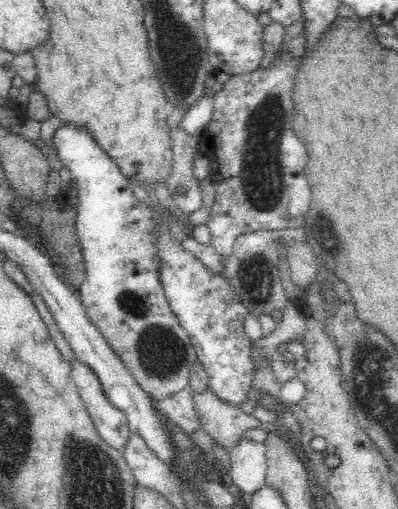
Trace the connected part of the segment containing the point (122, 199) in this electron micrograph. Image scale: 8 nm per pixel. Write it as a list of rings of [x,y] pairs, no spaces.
[[[60,124],[52,139],[63,167],[68,168],[71,173],[79,201],[75,226],[84,256],[85,276],[78,295],[80,302],[84,304],[86,316],[100,330],[112,351],[121,358],[138,386],[151,399],[159,402],[167,395],[188,389],[189,377],[194,363],[198,361],[197,354],[190,342],[190,336],[171,310],[159,278],[159,261],[155,256],[153,236],[157,227],[153,223],[148,202],[140,201],[134,196],[130,189],[130,180],[122,175],[118,164],[114,163],[86,128]]]

